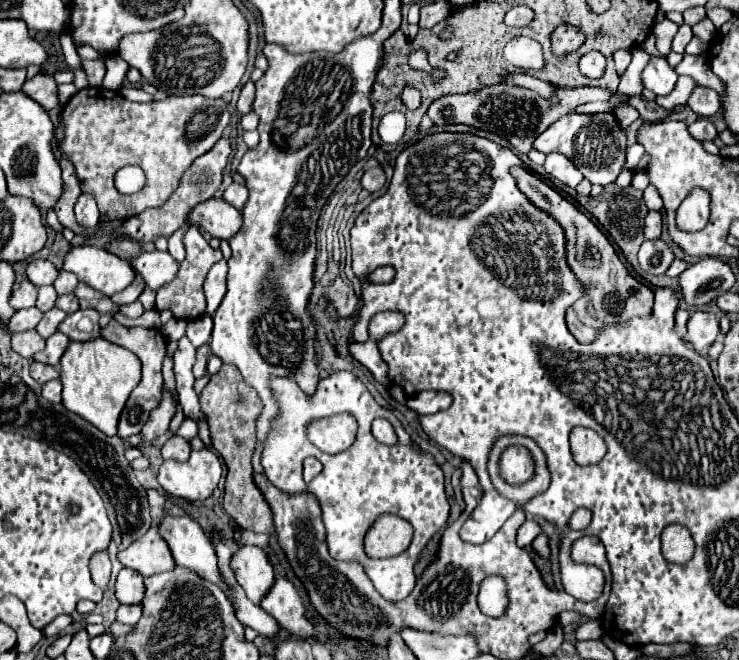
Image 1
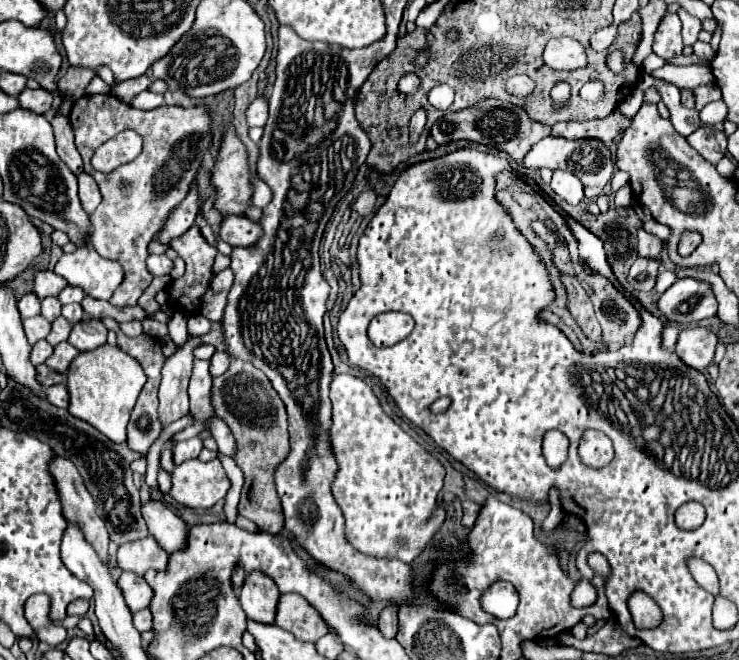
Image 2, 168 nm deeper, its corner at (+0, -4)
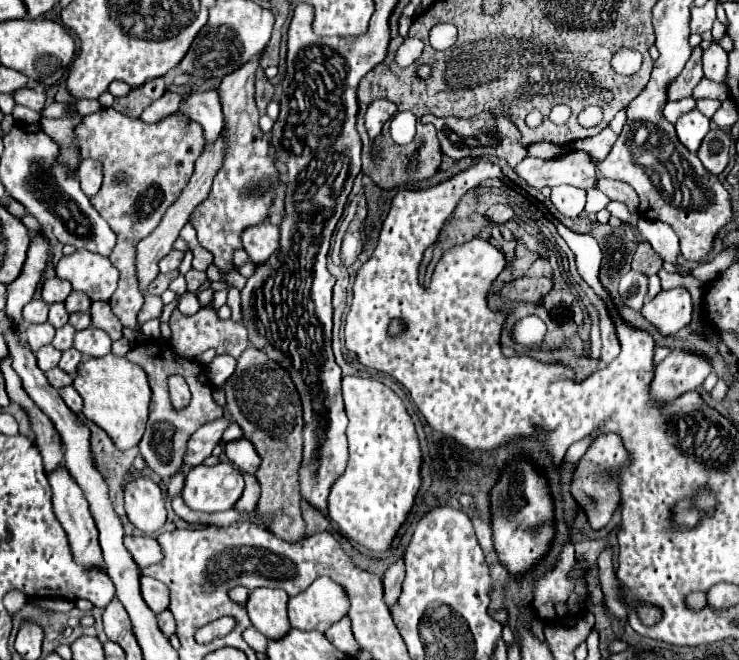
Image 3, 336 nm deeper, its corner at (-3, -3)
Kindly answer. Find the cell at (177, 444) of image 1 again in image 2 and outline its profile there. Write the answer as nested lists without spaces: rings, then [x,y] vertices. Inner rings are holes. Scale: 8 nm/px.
[[[191,438],[191,440],[185,440],[185,442],[177,442],[175,448],[173,448],[173,462],[181,464],[181,462],[185,462],[189,458],[197,458],[201,448],[203,448],[201,438]]]

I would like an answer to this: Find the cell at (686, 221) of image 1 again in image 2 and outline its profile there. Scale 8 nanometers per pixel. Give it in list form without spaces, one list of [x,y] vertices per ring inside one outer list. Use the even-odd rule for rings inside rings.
[[[685,230],[679,240],[679,254],[689,256],[701,244],[701,234],[695,230]]]

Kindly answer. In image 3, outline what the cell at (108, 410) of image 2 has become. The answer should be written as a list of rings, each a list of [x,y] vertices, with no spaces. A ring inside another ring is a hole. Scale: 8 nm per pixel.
[[[112,353],[106,357],[82,359],[74,379],[74,389],[84,399],[82,413],[86,415],[86,419],[102,427],[110,435],[110,439],[120,445],[122,451],[140,443],[146,429],[148,405],[152,397],[146,373],[140,365],[134,365],[126,357],[116,357]]]

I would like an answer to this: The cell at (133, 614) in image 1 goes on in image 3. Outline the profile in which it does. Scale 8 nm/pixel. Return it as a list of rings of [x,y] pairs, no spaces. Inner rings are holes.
[[[162,611],[162,613],[158,615],[158,625],[160,625],[162,633],[164,633],[164,635],[168,635],[168,637],[176,633],[176,623],[174,623],[174,619],[172,619],[170,611]]]

